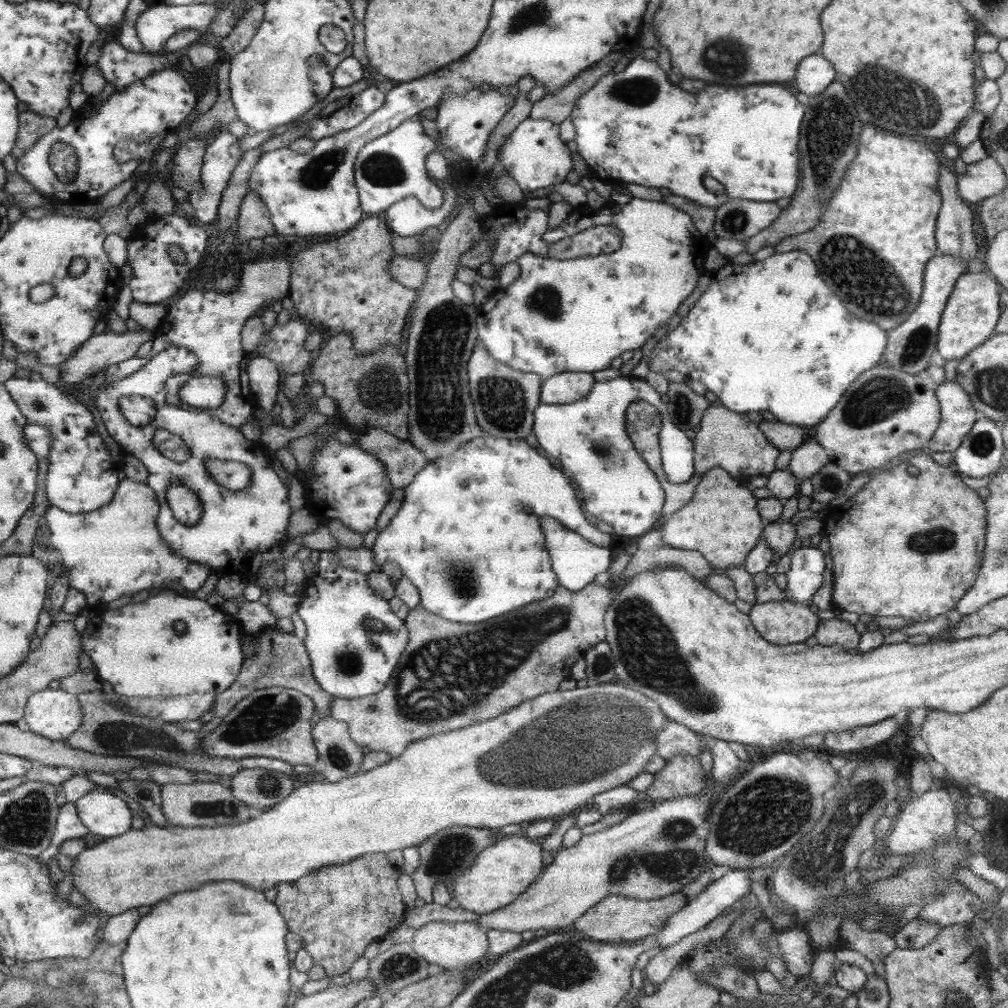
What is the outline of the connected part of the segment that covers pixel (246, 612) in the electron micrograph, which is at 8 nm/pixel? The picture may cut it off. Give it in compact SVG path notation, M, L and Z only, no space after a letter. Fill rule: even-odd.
M237 596L233 601L239 606L239 612L234 617L246 633L256 634L277 626L278 618L260 601L247 601L243 596Z

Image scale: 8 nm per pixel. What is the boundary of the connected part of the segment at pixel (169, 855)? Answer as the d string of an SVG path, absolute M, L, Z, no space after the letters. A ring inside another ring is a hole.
M588 679L577 681L577 687L573 690L542 693L540 696L521 702L516 708L500 714L498 718L492 718L488 722L480 722L476 726L468 726L462 730L446 732L411 742L398 757L390 758L388 763L382 764L370 771L360 772L357 775L344 778L341 782L308 782L300 788L296 788L288 797L284 798L278 805L254 814L250 820L232 826L216 827L181 827L168 824L166 827L146 824L141 829L131 828L128 832L117 837L105 839L93 847L86 847L82 854L74 857L74 874L69 879L73 887L84 894L90 902L90 906L100 912L103 917L109 917L118 913L122 914L129 908L139 906L155 905L157 902L175 895L176 892L193 891L200 888L204 883L210 881L221 881L222 879L234 879L236 882L244 883L263 893L281 882L292 882L306 876L306 872L312 872L320 866L344 865L364 854L388 853L393 850L402 850L409 846L418 846L433 834L443 828L451 826L473 826L474 828L502 828L506 824L525 824L536 820L552 818L554 816L568 815L575 808L584 809L584 804L596 798L602 792L627 785L638 774L644 772L648 762L656 753L656 734L664 728L664 723L670 722L661 711L657 702L646 695L623 685L622 682L601 682L593 684Z

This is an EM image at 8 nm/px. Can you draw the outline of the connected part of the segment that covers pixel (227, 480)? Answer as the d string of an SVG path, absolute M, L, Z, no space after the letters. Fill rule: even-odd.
M211 458L205 465L211 477L228 490L244 489L250 484L251 470L241 462Z

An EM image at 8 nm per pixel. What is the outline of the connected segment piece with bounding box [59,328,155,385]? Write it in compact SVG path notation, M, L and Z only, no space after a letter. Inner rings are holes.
M140 328L139 330L127 330L124 333L103 332L88 337L87 342L79 346L60 366L60 379L62 382L77 384L86 378L104 371L108 366L118 364L129 358L134 358L136 351L143 342L153 341L155 333Z

